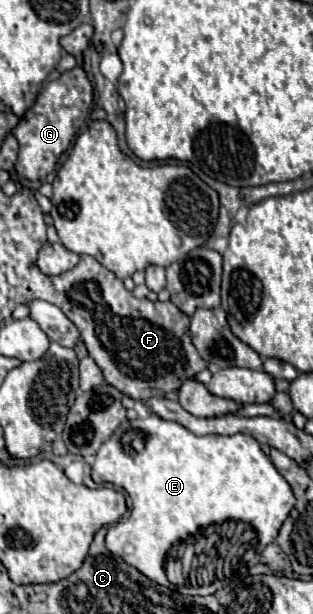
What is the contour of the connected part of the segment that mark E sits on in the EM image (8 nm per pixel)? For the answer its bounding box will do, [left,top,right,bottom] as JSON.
[92,415,294,596]

